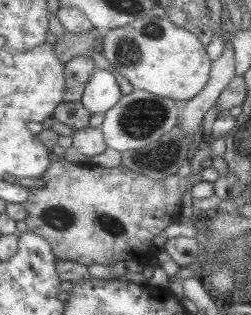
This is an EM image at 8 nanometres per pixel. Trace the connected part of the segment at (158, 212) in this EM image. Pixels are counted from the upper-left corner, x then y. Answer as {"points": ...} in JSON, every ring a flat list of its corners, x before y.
{"points":[[53,153,53,164,44,175,46,186,32,188,32,196,24,204,29,212,26,223,29,230,43,235,52,244,59,260,71,260,85,266,92,264,113,265,121,261,137,261,140,264,156,262,161,251,159,239,168,224,174,222,173,214,179,210,184,192,195,188,202,181,200,174,179,178,177,174,164,180,152,180,134,174,123,166,115,168,83,168,69,162,64,156]]}

